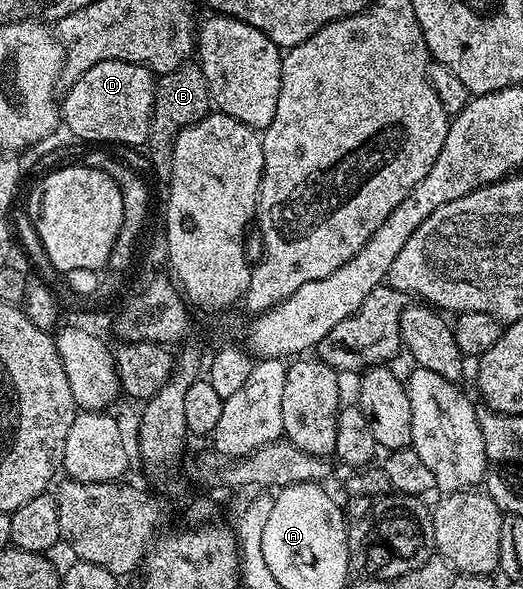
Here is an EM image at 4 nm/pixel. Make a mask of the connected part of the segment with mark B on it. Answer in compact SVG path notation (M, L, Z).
M185 62L172 72L165 72L156 80L156 97L152 103L152 121L148 131L146 151L152 159L152 168L161 178L172 175L172 144L186 126L209 115L213 107L212 95L208 93L206 78L199 63Z

